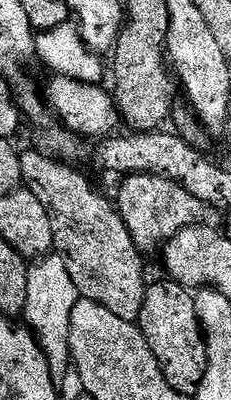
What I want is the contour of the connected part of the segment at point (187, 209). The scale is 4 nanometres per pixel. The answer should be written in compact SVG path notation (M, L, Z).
M132 173L124 176L119 185L117 208L125 227L133 235L133 243L144 254L150 255L164 243L176 237L183 229L200 224L204 220L205 207L197 195L189 195L185 187L173 183L173 179L165 179L161 175L148 173Z

